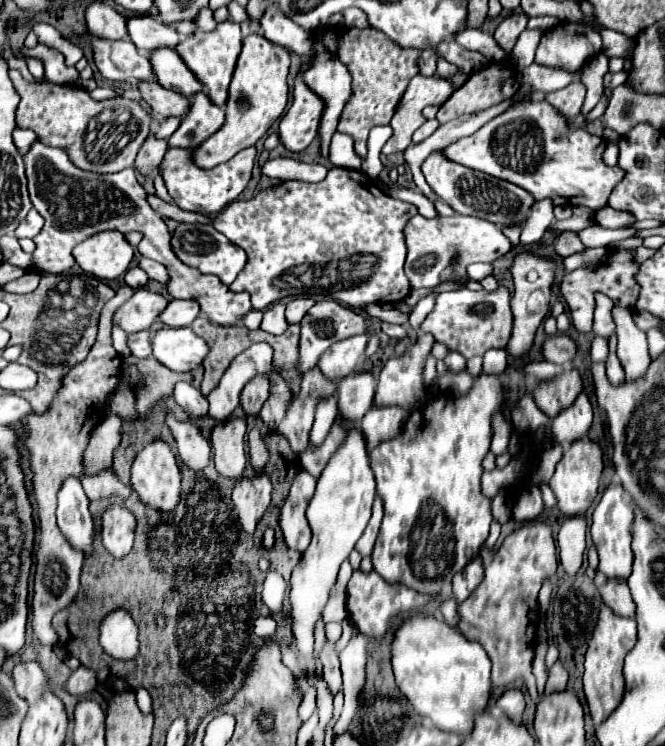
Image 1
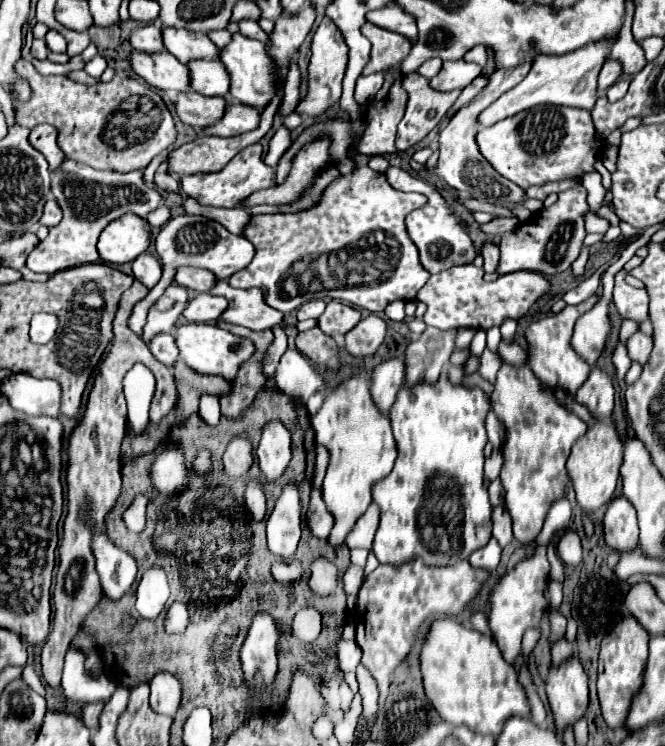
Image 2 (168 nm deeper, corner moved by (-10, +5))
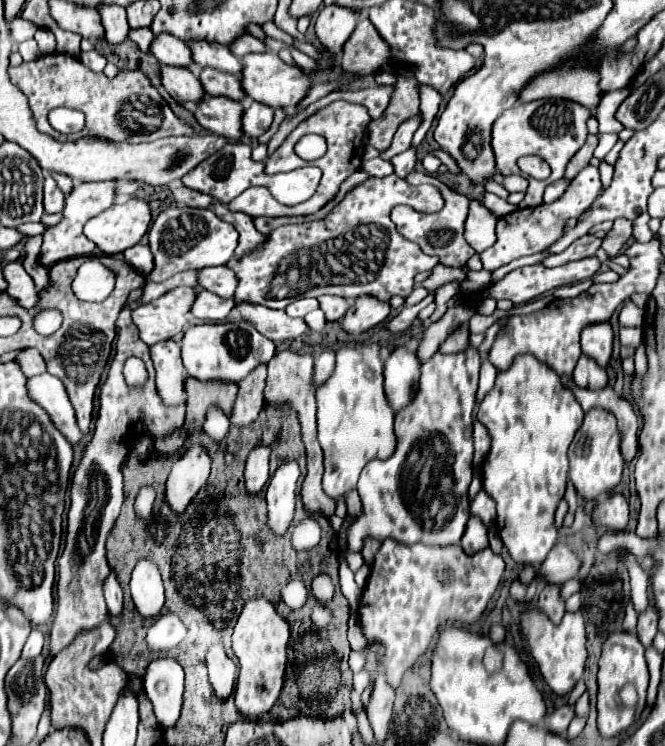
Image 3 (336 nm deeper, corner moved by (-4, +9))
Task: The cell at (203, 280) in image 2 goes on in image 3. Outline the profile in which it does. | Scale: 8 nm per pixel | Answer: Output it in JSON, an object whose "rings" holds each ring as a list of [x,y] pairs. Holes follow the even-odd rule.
{"rings":[[[224,265],[198,269],[198,287],[212,291],[220,297],[234,297],[236,285],[238,285],[238,281],[236,281],[234,273]]]}

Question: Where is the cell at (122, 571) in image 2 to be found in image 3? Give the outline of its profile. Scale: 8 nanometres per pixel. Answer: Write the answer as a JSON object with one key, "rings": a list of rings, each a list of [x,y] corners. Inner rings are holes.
{"rings":[[[110,569],[110,575],[104,581],[104,595],[106,595],[106,603],[108,603],[108,613],[112,617],[118,617],[124,607],[122,607],[122,587],[118,583],[114,569]]]}

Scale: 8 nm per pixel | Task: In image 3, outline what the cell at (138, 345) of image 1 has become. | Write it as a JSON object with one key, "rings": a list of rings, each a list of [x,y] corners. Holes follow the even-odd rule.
{"rings":[[[172,339],[160,341],[150,347],[150,357],[156,369],[158,393],[166,405],[184,401],[184,365],[180,359],[180,345]]]}

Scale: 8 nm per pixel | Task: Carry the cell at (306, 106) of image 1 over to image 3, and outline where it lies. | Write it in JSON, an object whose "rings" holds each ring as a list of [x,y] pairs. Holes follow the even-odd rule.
{"rings":[[[338,5],[324,7],[318,13],[318,19],[316,19],[316,25],[314,25],[316,37],[324,45],[324,49],[330,53],[332,63],[338,61],[342,45],[352,35],[358,17],[360,17],[358,13],[354,13],[350,9],[342,9]]]}

